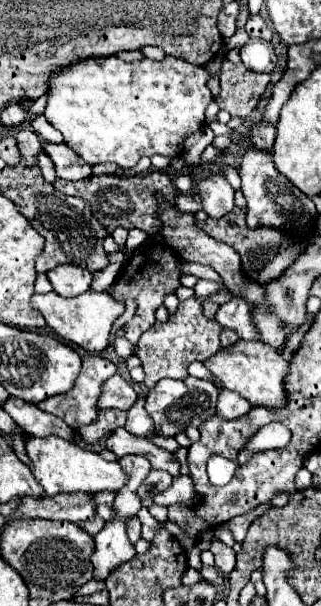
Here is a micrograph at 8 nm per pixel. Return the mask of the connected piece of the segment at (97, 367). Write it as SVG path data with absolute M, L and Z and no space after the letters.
M86 356L80 376L70 392L62 396L52 396L38 404L40 410L62 418L70 428L80 428L96 420L96 402L100 396L102 382L116 374L116 366L100 356Z

